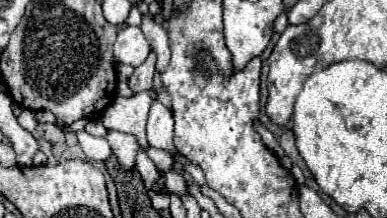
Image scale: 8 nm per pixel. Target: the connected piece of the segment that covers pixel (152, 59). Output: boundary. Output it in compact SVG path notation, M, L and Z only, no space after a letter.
M150 53L148 59L146 59L140 67L134 69L134 73L132 73L130 79L128 79L128 87L130 87L134 93L152 89L152 77L154 77L154 73L156 73L154 65L156 65L156 55Z

